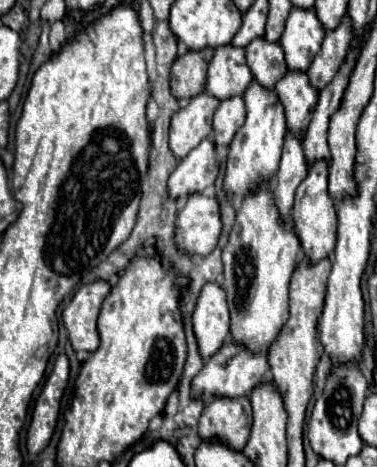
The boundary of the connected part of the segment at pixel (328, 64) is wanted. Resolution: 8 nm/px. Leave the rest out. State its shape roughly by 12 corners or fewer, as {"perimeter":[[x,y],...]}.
{"perimeter":[[351,22],[325,34],[307,72],[321,92],[335,78],[351,46]]}

